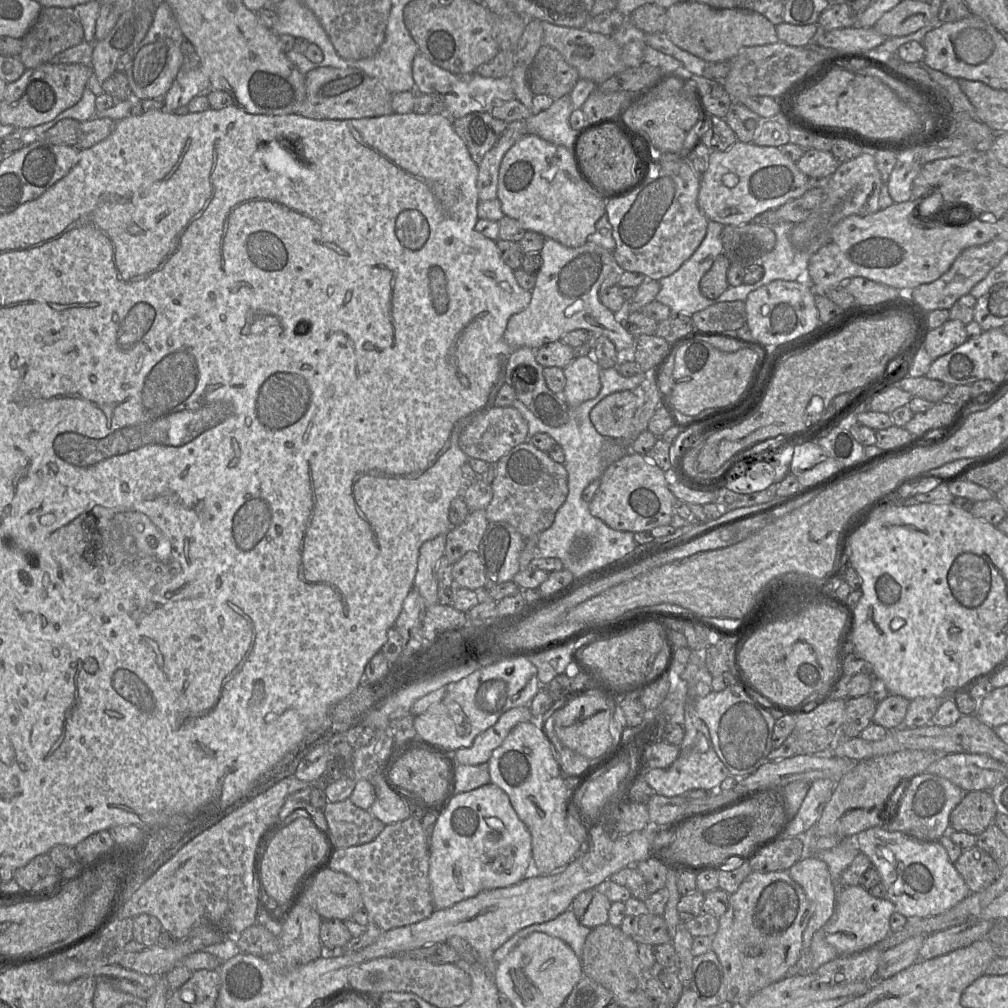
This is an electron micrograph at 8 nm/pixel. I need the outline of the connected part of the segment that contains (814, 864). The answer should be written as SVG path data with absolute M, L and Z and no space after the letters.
M806 855L786 871L803 889L813 906L813 912L803 932L802 953L788 975L807 975L810 966L808 950L814 933L832 917L836 894L827 864L816 855Z

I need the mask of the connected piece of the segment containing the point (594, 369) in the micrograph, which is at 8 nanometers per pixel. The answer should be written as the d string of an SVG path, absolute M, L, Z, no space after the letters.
M592 355L574 358L563 369L566 383L562 397L568 407L576 407L598 395L601 389L600 369Z

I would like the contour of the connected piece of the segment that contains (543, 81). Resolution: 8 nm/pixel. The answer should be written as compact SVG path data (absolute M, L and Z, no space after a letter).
M547 45L539 48L528 69L528 82L534 95L545 94L554 100L570 93L579 78L576 68L570 65L556 49Z

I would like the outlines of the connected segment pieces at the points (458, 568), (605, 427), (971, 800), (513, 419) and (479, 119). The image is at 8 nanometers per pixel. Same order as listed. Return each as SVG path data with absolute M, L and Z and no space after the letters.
M469 551L453 564L454 585L475 591L484 589L487 583L484 565L477 551Z
M625 390L607 395L589 414L597 432L605 437L623 439L638 408L638 397Z
M990 791L966 792L950 814L950 830L977 836L994 823L997 814Z
M491 407L478 411L478 414L463 429L458 439L458 446L469 458L497 463L515 446L527 442L528 424L514 407Z
M472 112L452 122L455 132L478 165L507 127L507 122L493 117L489 112Z

